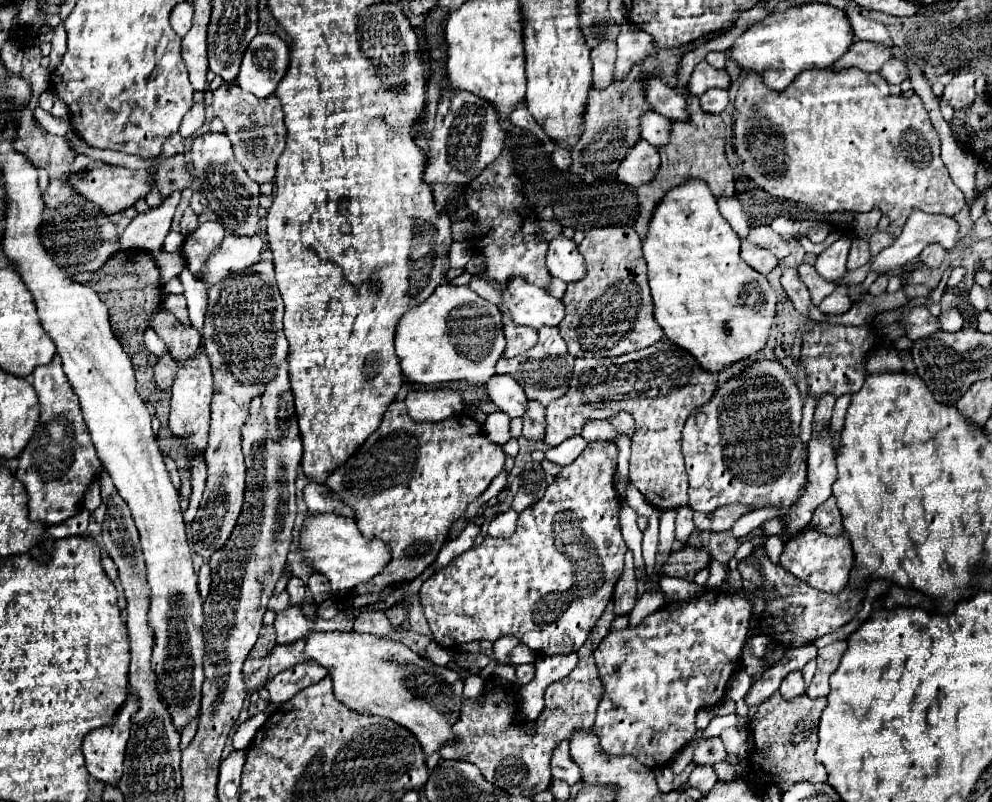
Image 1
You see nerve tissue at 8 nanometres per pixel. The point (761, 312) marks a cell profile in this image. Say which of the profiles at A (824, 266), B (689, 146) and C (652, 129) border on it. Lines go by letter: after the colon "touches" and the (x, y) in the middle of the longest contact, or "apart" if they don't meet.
A: apart
B: touches (674, 188)
C: apart

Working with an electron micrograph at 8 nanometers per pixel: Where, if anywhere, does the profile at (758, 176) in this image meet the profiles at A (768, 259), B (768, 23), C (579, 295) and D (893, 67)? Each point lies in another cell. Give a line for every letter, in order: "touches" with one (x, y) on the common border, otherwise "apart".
A: apart
B: touches (788, 84)
C: apart
D: touches (884, 78)

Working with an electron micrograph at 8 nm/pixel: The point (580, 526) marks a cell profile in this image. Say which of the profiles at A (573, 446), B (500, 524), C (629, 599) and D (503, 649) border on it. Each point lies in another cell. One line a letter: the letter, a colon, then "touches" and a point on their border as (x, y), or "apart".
A: touches (577, 457)
B: touches (508, 536)
C: touches (621, 574)
D: touches (508, 634)

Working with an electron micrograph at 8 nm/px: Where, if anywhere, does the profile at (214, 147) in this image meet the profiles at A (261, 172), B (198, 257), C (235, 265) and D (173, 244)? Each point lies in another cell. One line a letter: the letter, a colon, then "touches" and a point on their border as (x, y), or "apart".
A: touches (237, 161)
B: touches (222, 225)
C: touches (244, 235)
D: apart

